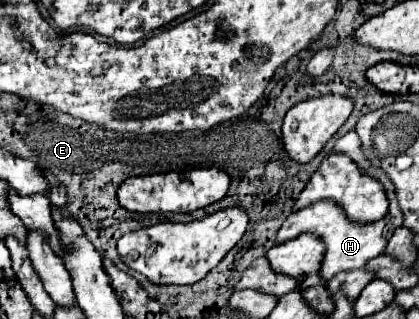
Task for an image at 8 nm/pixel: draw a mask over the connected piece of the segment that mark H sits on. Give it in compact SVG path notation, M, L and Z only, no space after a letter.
M363 158L363 172L375 180L379 180L383 186L387 186L387 194L389 194L389 214L379 220L379 222L373 222L373 224L367 224L367 226L359 226L359 224L353 224L351 220L345 218L345 214L333 204L333 202L315 202L299 212L293 212L285 222L283 226L279 228L277 232L277 242L287 242L303 232L311 232L315 234L323 244L325 244L325 258L321 262L321 270L319 270L319 276L323 282L329 282L333 276L337 276L339 272L351 272L351 270L359 270L365 266L367 260L371 258L377 258L385 252L385 246L389 242L389 238L393 236L395 228L399 228L403 224L403 214L399 212L399 204L395 200L395 188L391 184L391 180L387 180L385 172L379 172L377 168L373 168L371 164L367 164L367 160Z

